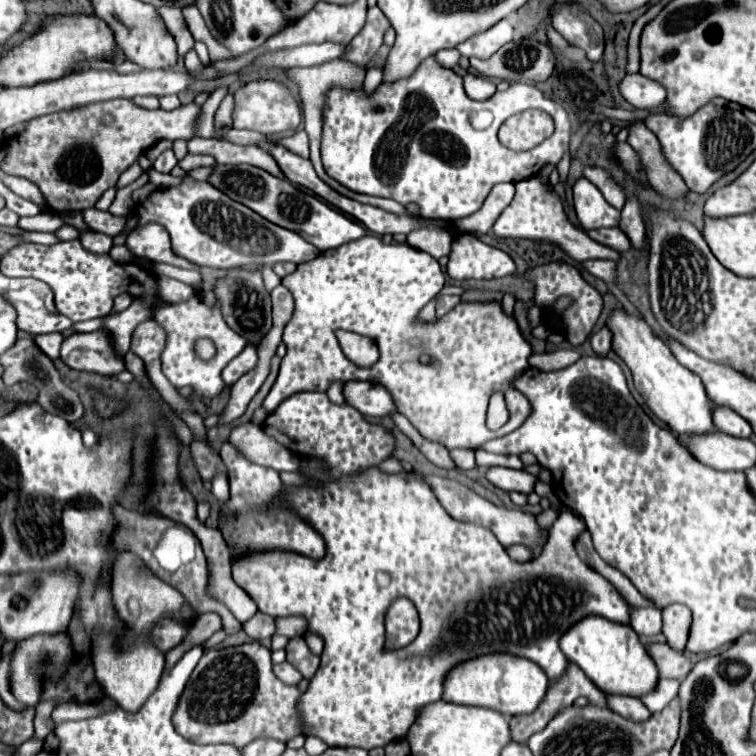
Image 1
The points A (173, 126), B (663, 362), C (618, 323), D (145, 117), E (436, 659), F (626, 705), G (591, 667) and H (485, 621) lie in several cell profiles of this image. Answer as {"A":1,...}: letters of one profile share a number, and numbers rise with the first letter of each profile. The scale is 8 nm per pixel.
{"A":1,"B":2,"C":2,"D":1,"E":3,"F":4,"G":5,"H":3}

